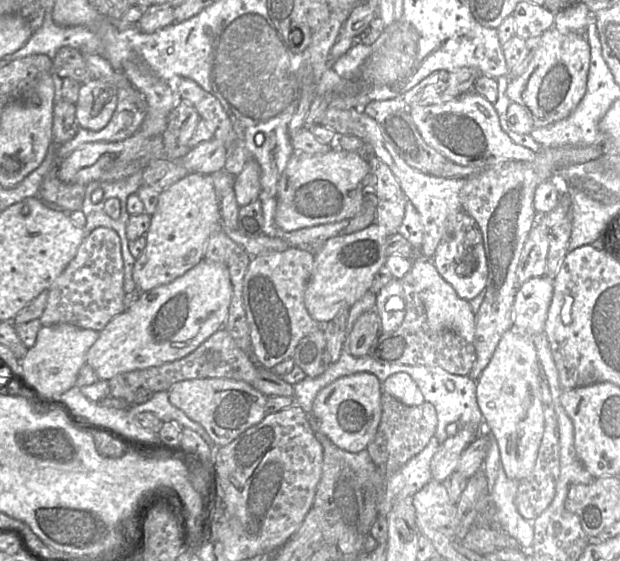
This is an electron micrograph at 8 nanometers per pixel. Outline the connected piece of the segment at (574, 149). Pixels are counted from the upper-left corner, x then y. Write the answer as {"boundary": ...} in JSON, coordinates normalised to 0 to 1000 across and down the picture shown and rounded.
{"boundary":[[[911,258],[874,264],[858,287],[818,287],[755,314],[740,342],[744,369],[769,398],[779,422],[787,481],[782,529],[766,560],[768,642],[756,672],[769,681],[790,645],[810,597],[829,585],[829,533],[835,517],[832,480],[853,414],[868,390],[861,371],[866,332],[890,317],[902,301],[944,291],[974,275],[971,258]]]}

